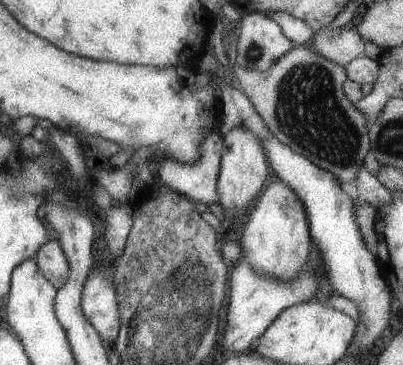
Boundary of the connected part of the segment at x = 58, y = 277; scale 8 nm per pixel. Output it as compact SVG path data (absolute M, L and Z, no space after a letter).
M57 239L45 241L34 255L42 275L56 288L62 287L69 274L69 263Z

